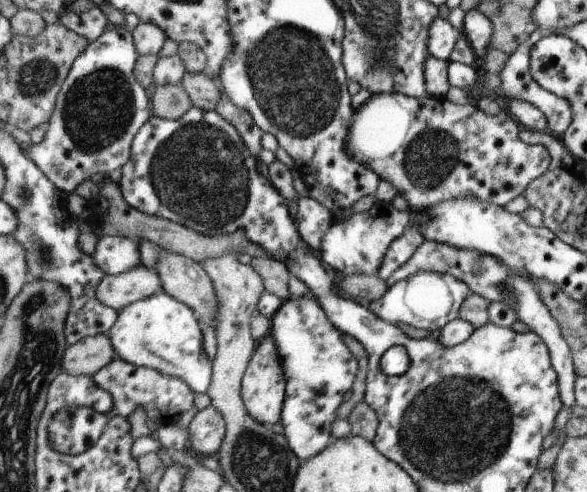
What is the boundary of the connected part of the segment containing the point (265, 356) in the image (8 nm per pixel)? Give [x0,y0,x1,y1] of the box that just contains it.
[241,334,285,426]

